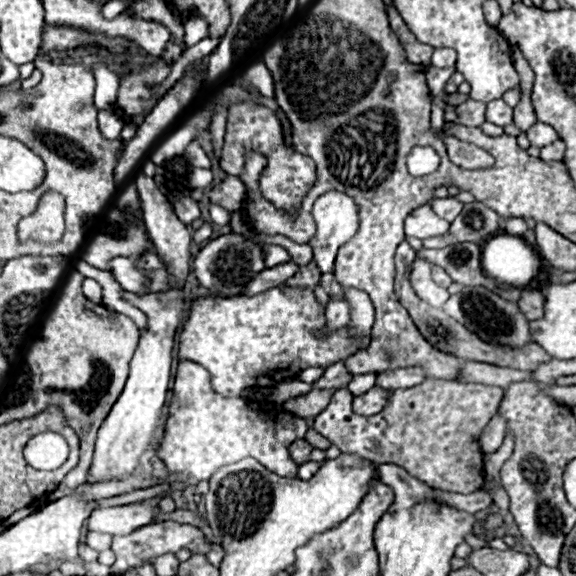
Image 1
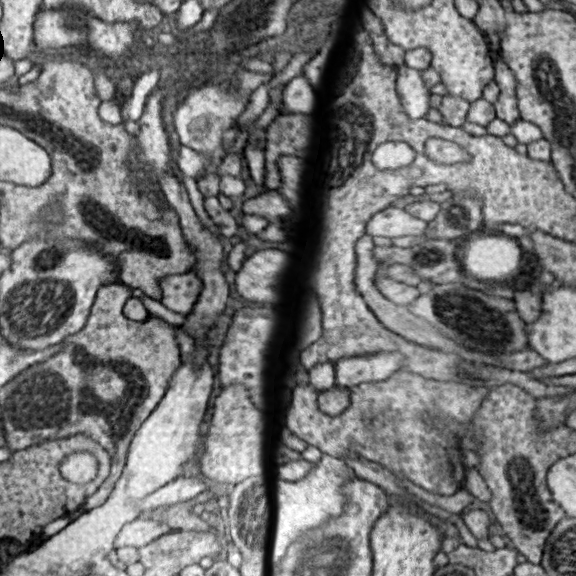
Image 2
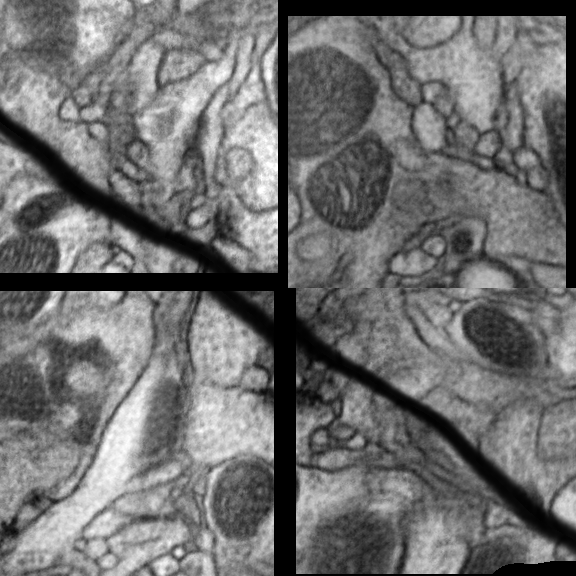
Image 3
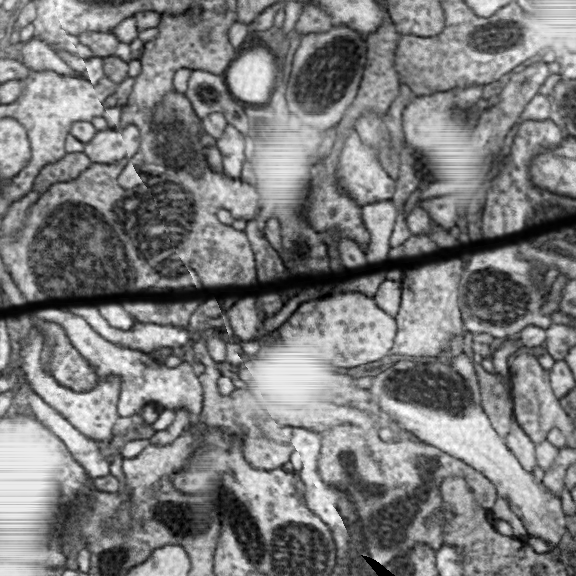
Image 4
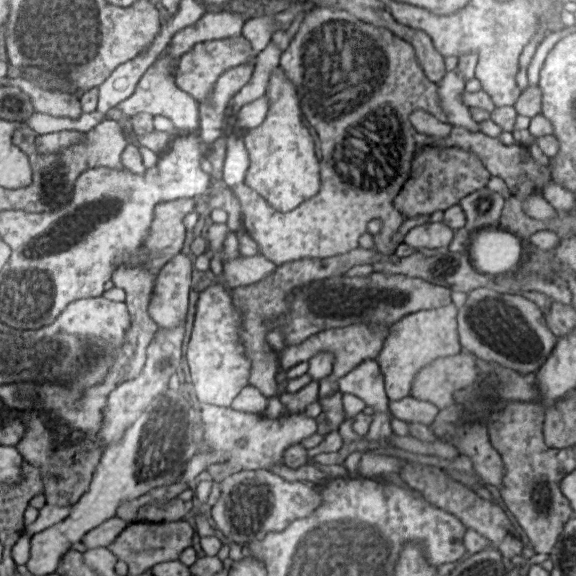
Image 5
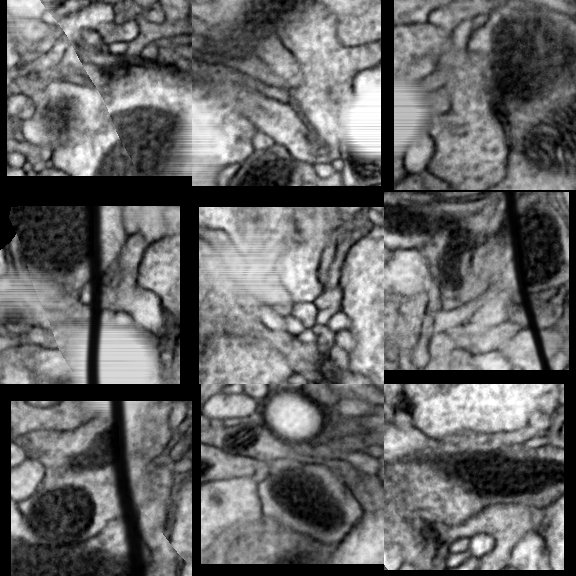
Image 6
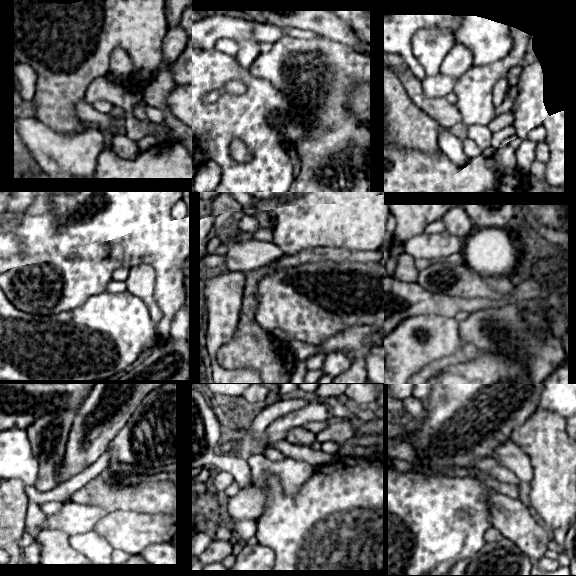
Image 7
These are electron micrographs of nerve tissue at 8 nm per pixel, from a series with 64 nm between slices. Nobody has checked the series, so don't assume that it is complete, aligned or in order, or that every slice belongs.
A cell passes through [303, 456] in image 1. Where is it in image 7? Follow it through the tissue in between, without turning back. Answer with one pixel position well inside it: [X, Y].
[298, 435]

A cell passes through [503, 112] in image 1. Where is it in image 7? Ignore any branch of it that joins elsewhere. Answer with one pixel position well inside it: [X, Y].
[482, 135]

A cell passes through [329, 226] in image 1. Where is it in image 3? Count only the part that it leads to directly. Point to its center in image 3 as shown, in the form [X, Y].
[317, 248]

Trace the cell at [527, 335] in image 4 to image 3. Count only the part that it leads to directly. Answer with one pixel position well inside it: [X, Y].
[206, 540]

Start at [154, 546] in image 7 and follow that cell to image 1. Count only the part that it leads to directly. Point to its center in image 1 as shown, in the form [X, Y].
[167, 567]

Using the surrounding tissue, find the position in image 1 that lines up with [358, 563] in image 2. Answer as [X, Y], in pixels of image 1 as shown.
[363, 560]

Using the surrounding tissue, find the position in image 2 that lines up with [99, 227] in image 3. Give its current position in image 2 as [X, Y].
[116, 271]

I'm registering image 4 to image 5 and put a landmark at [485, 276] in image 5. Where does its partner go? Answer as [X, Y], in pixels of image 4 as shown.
[274, 92]

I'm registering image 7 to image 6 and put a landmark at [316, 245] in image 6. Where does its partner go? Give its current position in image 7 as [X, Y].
[489, 68]

